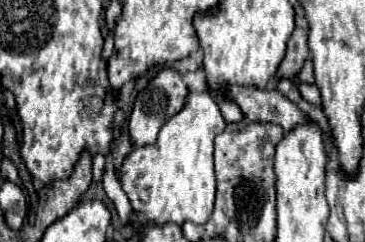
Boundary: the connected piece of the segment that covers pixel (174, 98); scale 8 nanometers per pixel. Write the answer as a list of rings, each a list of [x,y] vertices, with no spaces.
[[[174,69],[158,71],[158,75],[146,85],[146,89],[142,89],[136,95],[136,101],[134,101],[134,107],[132,107],[132,115],[130,115],[130,137],[132,137],[132,143],[136,147],[152,145],[156,141],[156,137],[158,137],[160,127],[166,123],[166,119],[170,119],[174,113],[178,113],[182,109],[186,95],[188,95],[188,89],[186,89],[182,77]]]

